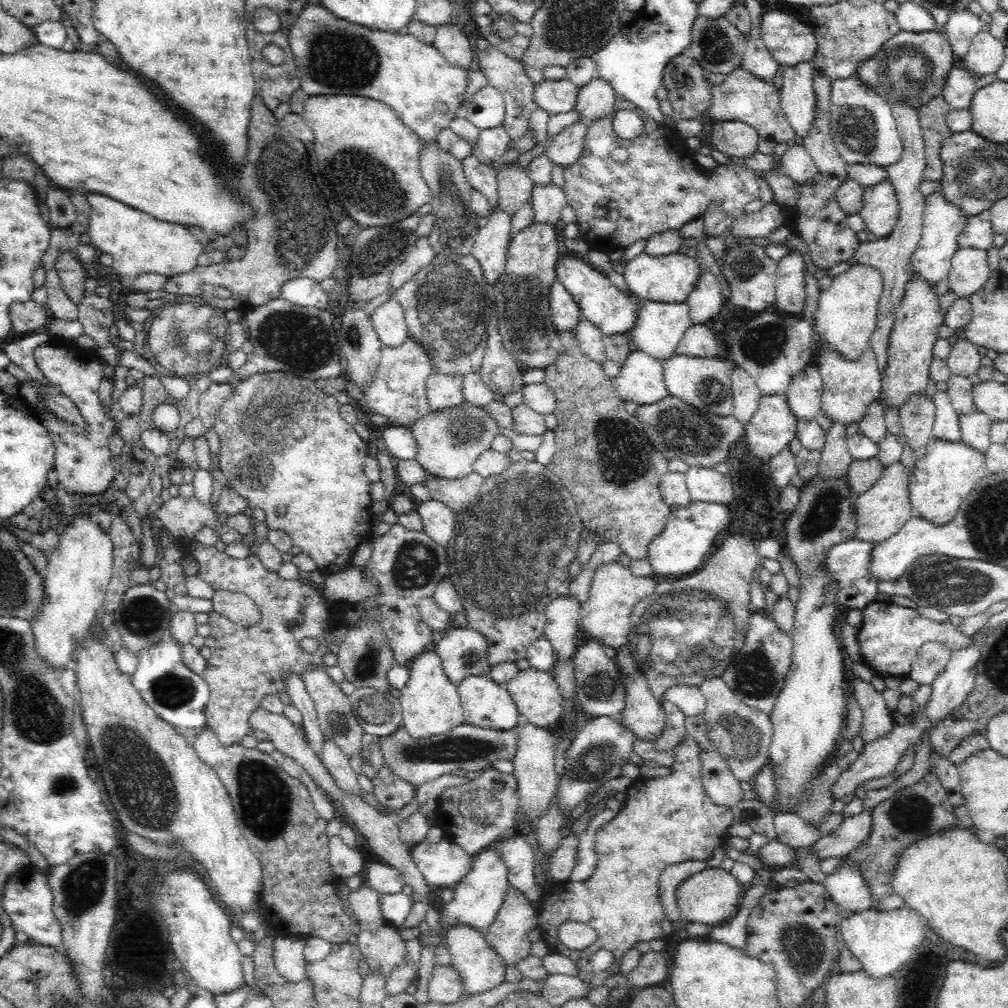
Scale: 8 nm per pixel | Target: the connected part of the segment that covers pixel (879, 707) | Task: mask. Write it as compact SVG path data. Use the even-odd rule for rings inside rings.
M854 674L852 688L863 714L859 732L867 743L892 728L894 722L891 710L886 706L881 693L875 690L869 682L860 678L860 674Z

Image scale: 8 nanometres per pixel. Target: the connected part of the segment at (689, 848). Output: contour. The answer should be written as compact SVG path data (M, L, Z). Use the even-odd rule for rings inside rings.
M684 735L674 747L671 748L672 764L665 775L648 778L637 778L630 789L625 791L626 798L621 810L606 824L602 824L594 834L594 856L596 856L596 870L585 882L559 881L545 890L535 908L537 928L546 942L550 953L558 954L570 961L574 967L575 977L585 984L588 993L595 988L600 988L604 980L612 978L620 972L620 962L626 952L635 948L637 942L650 942L650 940L662 939L665 936L661 929L661 922L665 918L661 904L658 902L656 890L658 890L658 876L666 866L680 864L690 860L708 860L714 851L723 847L730 837L728 830L734 823L732 810L727 807L716 806L703 789L700 769L701 750L696 739L690 735ZM566 922L582 922L591 926L598 938L595 944L582 950L570 950L562 944L558 931ZM598 950L608 950L614 956L614 964L602 972L600 976L590 976L585 966L590 954Z

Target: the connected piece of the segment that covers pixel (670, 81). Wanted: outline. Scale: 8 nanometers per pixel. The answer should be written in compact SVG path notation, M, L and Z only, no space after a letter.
M686 53L680 54L668 64L664 70L663 85L667 89L667 99L670 101L674 118L692 119L698 118L700 121L706 116L706 110L711 103L709 91L710 83L705 79L705 73L698 66L698 63L688 57Z

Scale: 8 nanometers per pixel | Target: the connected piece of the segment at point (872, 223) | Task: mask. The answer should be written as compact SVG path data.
M886 178L878 184L864 188L864 206L860 215L866 221L867 230L877 237L885 237L898 224L899 204L896 189Z

